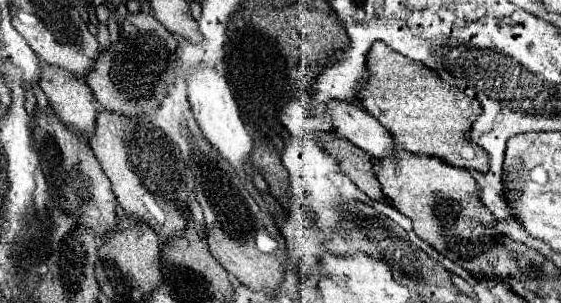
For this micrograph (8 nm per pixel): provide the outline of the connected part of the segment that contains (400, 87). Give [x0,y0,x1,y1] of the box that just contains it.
[361,42,489,170]

